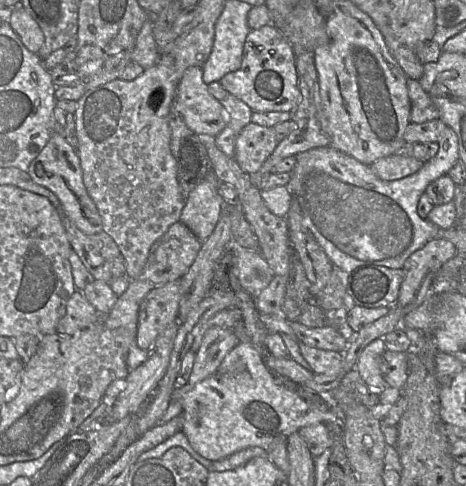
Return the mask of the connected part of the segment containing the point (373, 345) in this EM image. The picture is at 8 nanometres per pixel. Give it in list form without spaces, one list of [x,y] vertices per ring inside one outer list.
[[[383,338],[375,339],[362,351],[356,365],[362,379],[379,395],[385,388],[389,387],[383,376],[383,354],[385,350]]]

